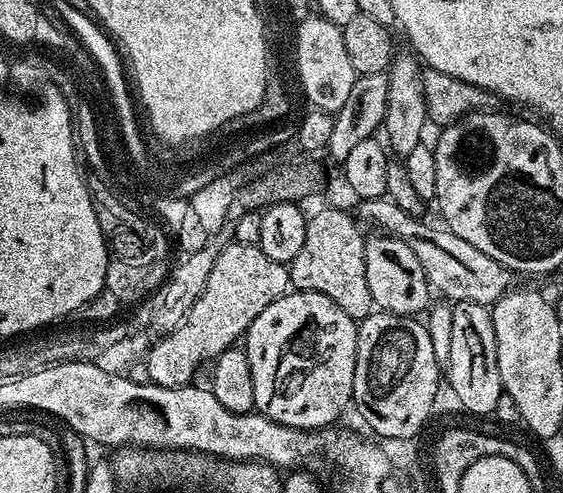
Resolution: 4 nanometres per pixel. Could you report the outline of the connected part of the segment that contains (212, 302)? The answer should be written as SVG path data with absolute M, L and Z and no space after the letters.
M227 244L185 322L174 333L152 342L153 350L147 356L150 382L172 389L190 384L204 361L212 362L225 349L236 346L259 313L290 289L288 268L280 261L267 259L260 245Z

